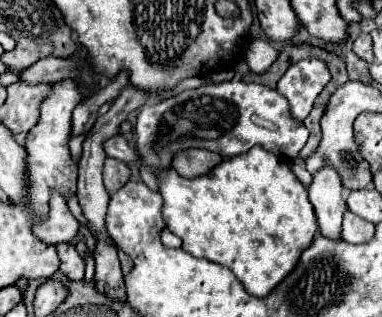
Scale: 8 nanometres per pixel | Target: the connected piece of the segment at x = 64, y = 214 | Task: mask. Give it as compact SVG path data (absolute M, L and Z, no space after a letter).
M53 195L49 201L49 215L45 219L33 219L33 235L37 235L45 243L69 243L77 235L79 221L71 215L65 197Z

